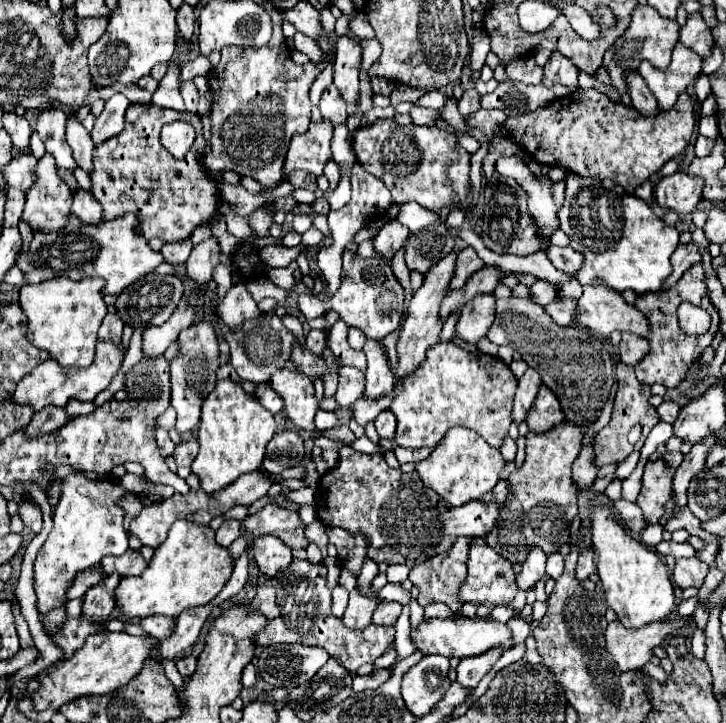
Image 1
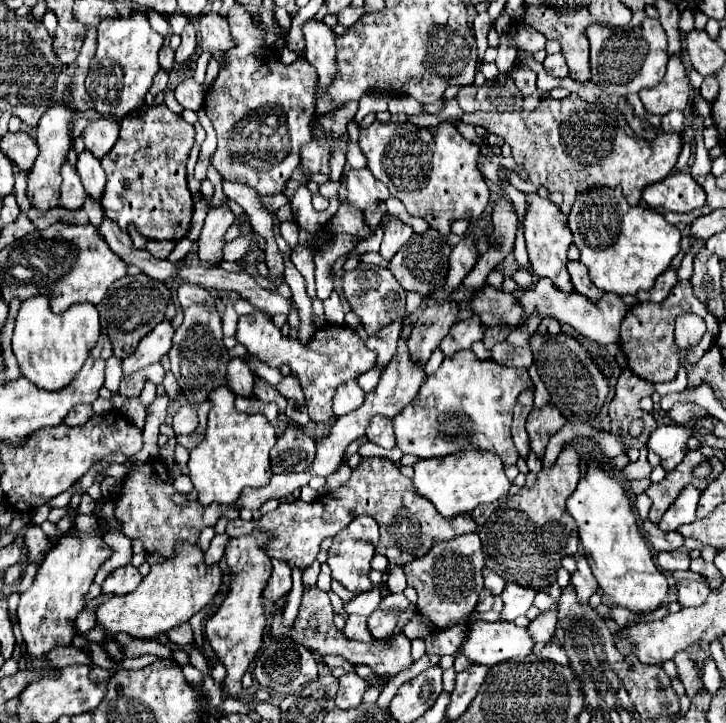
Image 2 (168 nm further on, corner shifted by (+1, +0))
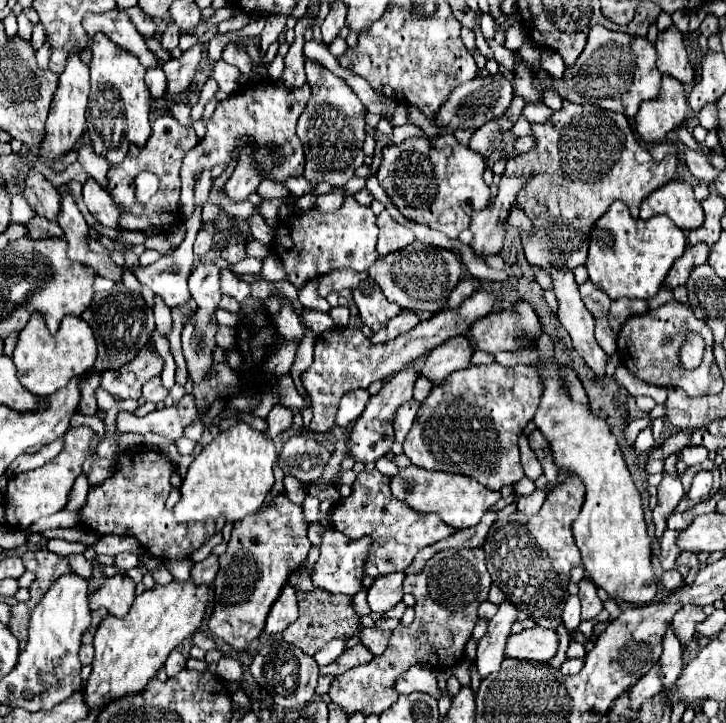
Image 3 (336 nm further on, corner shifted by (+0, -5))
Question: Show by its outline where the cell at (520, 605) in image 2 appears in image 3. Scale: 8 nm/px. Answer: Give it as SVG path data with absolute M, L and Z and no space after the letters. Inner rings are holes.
M504 601L498 605L498 613L490 619L486 635L478 643L478 655L476 655L476 667L480 677L488 677L492 671L498 671L502 659L504 659L504 645L510 635L510 627L516 623L520 609L512 603Z

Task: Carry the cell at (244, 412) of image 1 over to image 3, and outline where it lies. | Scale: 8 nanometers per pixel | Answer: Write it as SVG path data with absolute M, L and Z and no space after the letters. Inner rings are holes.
M238 421L226 431L220 431L210 445L202 449L202 453L192 461L188 467L188 473L182 481L182 499L174 507L174 517L178 523L188 523L188 521L206 521L206 519L218 519L220 515L226 517L226 521L240 521L248 513L260 509L264 503L268 491L274 485L274 463L278 459L276 445L272 439L266 439L266 433L252 429L248 423Z

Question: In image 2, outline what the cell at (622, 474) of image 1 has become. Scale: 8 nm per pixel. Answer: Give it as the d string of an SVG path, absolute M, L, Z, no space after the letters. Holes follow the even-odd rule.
M659 424L649 438L649 450L661 456L661 466L665 474L671 474L677 464L683 460L683 450L687 440L693 436L693 430L677 424Z

